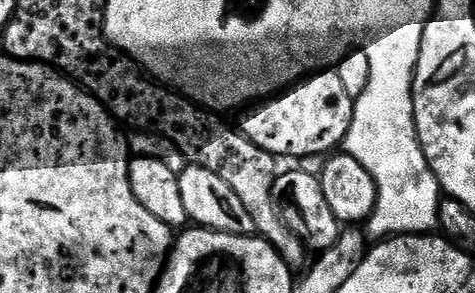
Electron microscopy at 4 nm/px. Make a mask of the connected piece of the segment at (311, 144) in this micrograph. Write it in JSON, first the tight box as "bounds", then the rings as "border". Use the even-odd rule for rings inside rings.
{"bounds":[241,69,355,158],"border":[[[338,69],[320,70],[320,74],[312,73],[248,109],[252,110],[241,121],[241,129],[257,148],[265,148],[265,152],[276,156],[299,158],[318,150],[330,151],[331,141],[342,143],[353,120],[355,99],[345,92]]]}

